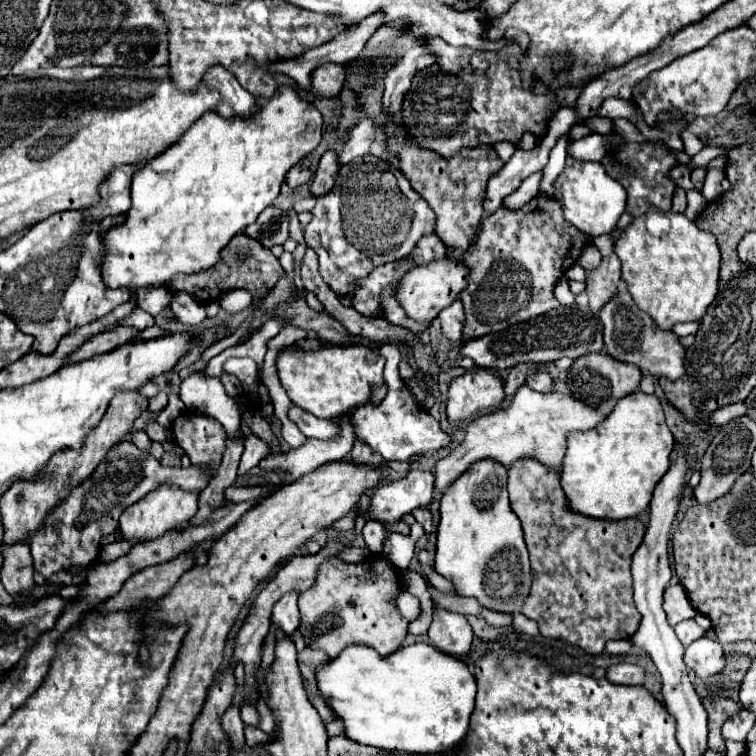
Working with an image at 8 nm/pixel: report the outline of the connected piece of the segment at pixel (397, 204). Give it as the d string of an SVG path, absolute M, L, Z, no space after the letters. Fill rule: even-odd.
M365 154L341 166L333 190L317 198L311 216L311 222L303 228L305 242L317 252L321 276L327 282L327 286L335 290L337 296L351 294L357 288L357 280L367 278L367 274L373 268L407 256L415 248L419 238L423 238L425 234L433 234L435 226L433 210L423 202L423 198L417 192L413 192L407 178L399 170L391 168L387 160L381 160L371 154Z

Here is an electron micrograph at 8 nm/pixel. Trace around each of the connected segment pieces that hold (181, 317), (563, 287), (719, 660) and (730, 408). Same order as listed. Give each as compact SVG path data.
M173 292L171 310L177 320L187 328L193 328L205 320L205 308L187 292Z
M561 278L561 280L559 280L559 284L555 286L555 298L557 298L563 306L573 306L575 296L573 296L573 294L571 294L571 290L569 290L567 278Z
M709 636L693 642L685 652L687 662L695 662L695 674L703 680L707 680L713 674L719 674L725 668L725 654L717 640L711 640Z
M743 401L727 405L713 412L708 418L708 423L715 426L725 425L727 422L743 416L746 413L746 410L747 407Z

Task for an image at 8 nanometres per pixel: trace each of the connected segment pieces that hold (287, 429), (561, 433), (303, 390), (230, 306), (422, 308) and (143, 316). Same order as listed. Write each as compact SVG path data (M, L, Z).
M285 418L285 420L281 420L283 424L281 424L281 436L283 436L283 440L291 446L291 448L299 448L301 446L301 442L305 442L307 438L301 434L301 430L289 420L289 418Z
M521 386L507 408L495 410L483 418L475 418L467 426L465 440L459 444L459 448L455 448L447 458L437 462L433 470L437 494L443 494L447 486L453 482L453 478L457 478L457 474L463 474L465 470L469 470L473 462L481 458L493 458L503 466L511 466L521 456L535 458L545 466L561 472L561 460L567 448L565 434L571 430L589 430L597 426L601 420L605 420L605 414L601 410L591 408L577 398L565 396L561 392L541 394L531 390L529 386Z
M293 344L277 356L277 374L293 404L329 420L367 402L371 388L383 382L383 364L385 358L363 344L327 344L315 352L305 352Z
M237 289L224 294L220 300L220 306L229 314L234 314L248 307L251 301L252 296L249 292Z
M443 258L437 262L429 262L429 264L421 264L417 268L411 268L399 282L399 290L397 290L397 300L401 302L401 306L405 308L407 316L417 320L417 322L431 322L437 318L437 314L447 308L453 300L457 300L459 292L465 290L469 280L469 270L465 270L465 262L457 260L453 262L453 258Z
M137 308L137 310L133 310L133 314L129 314L129 318L125 318L125 322L121 322L121 324L123 324L123 326L133 326L133 328L137 328L137 330L145 330L145 328L149 328L149 326L155 324L155 318L153 318L151 314L147 314L145 310Z

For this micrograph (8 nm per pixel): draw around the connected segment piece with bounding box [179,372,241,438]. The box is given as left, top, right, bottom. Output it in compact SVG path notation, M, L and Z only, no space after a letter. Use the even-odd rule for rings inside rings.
M193 372L181 382L179 398L189 412L213 416L219 420L231 438L241 434L241 410L225 392L219 378Z

